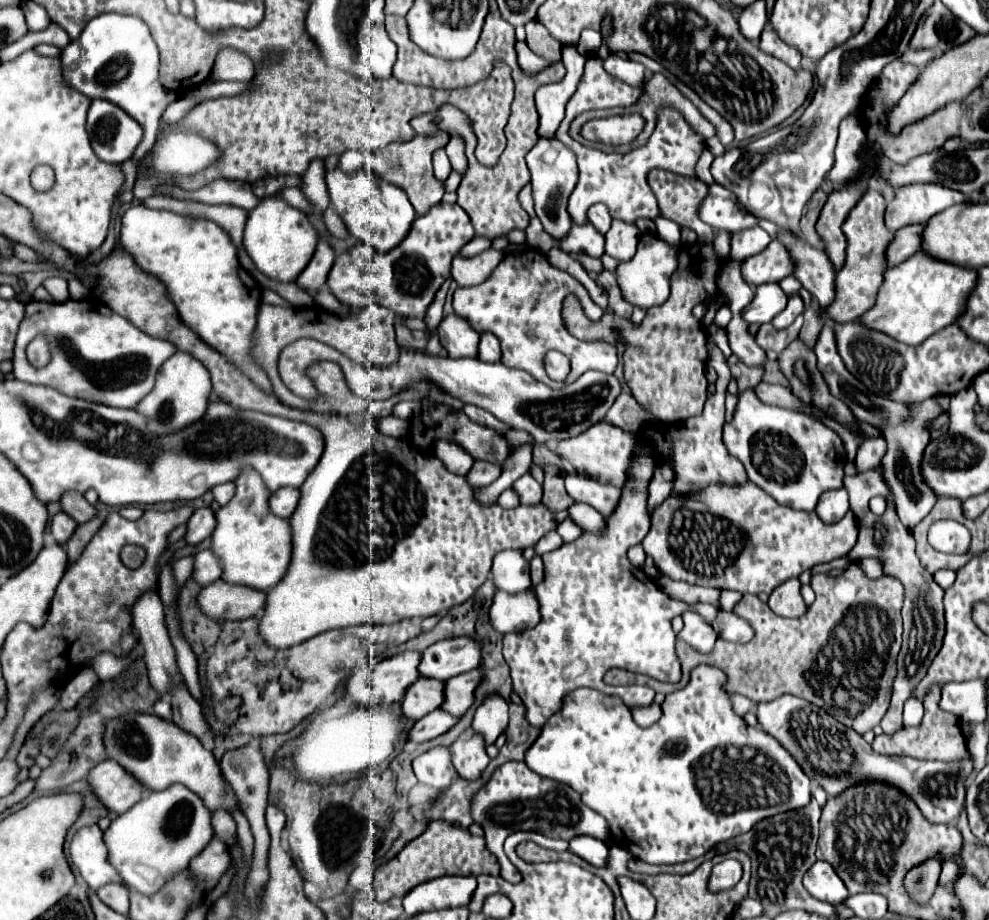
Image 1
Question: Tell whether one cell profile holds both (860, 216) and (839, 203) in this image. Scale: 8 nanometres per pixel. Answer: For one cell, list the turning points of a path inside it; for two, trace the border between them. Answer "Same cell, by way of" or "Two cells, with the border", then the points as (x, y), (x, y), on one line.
Two cells, with the border (837, 271), (844, 267), (847, 250), (847, 238), (842, 230), (842, 226), (852, 208), (858, 204), (863, 193), (871, 185)

